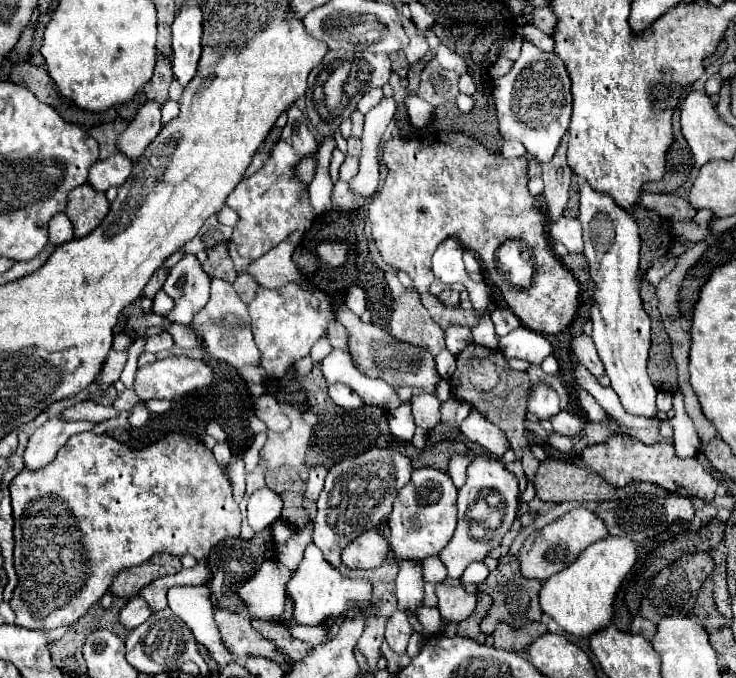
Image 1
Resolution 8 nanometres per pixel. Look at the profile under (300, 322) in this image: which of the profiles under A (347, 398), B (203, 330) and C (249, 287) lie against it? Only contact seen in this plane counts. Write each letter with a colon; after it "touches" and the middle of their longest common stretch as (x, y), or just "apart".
A: apart
B: touches (252, 334)
C: touches (254, 295)

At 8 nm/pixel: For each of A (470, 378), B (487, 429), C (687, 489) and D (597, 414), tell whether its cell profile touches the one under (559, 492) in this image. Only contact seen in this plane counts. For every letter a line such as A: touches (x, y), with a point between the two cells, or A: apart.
A: touches (535, 471)
B: apart
C: touches (600, 476)
D: apart

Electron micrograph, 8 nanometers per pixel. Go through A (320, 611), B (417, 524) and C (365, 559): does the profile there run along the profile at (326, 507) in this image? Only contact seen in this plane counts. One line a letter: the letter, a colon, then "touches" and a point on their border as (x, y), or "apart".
A: touches (322, 553)
B: touches (397, 495)
C: touches (354, 539)

